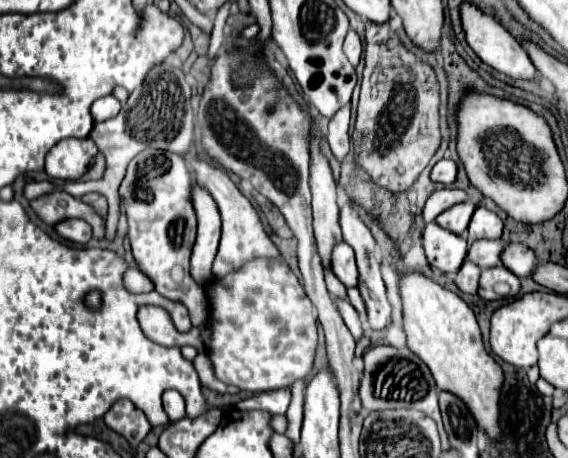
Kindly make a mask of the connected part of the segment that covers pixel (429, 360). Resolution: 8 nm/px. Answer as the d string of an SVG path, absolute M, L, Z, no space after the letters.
M419 273L405 275L399 291L407 347L431 369L441 391L457 395L467 405L477 427L481 427L491 441L499 441L499 437L503 439L499 427L499 393L503 387L503 369L485 351L483 337L471 307L459 295Z

